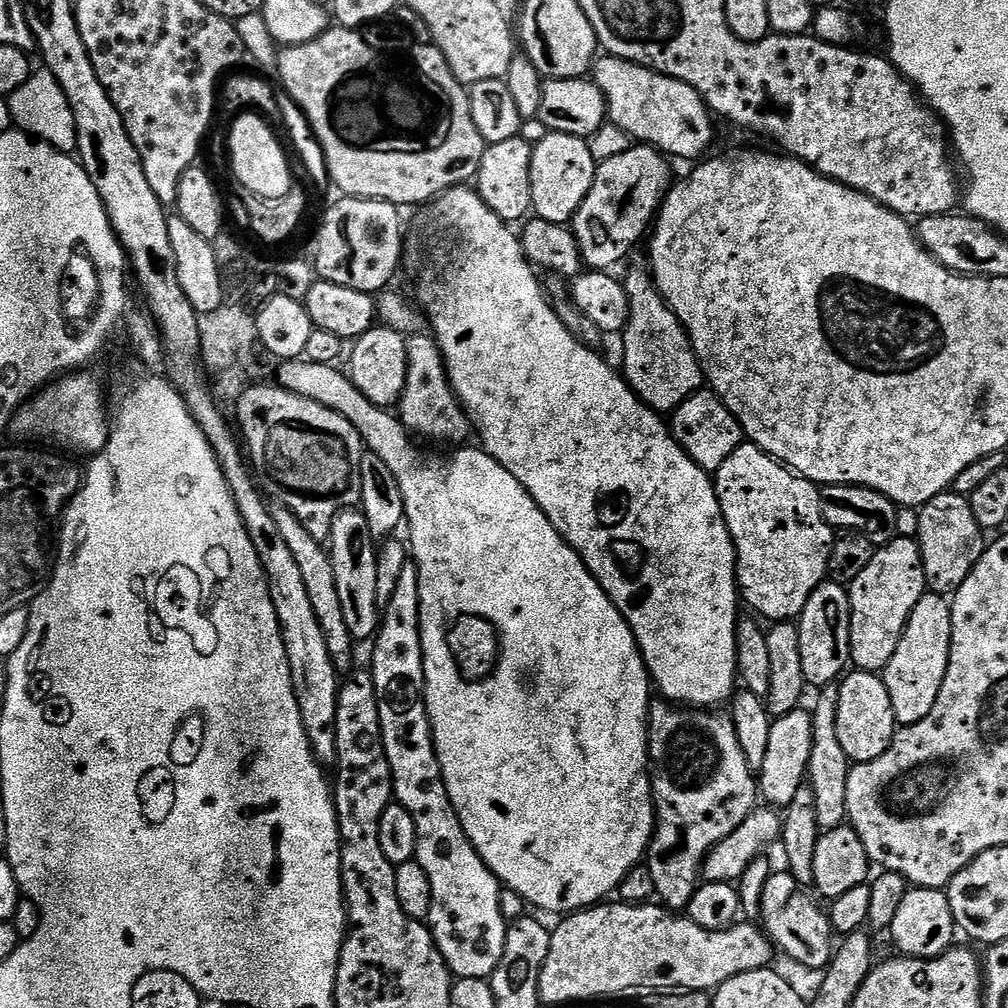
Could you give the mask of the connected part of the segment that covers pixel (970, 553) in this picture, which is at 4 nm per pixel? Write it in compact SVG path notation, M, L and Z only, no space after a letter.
M951 490L930 498L919 509L919 514L918 534L914 539L920 546L927 591L951 598L962 582L970 578L970 570L974 570L978 558L982 558L986 547L985 529L974 518L971 499Z

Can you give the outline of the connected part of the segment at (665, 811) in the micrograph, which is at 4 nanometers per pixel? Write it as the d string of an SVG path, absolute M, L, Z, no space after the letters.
M668 702L659 703L651 705L648 717L648 754L651 760L652 795L656 805L656 830L652 833L652 842L646 853L646 867L654 877L659 903L669 910L684 910L694 898L696 889L701 883L704 860L708 857L708 853L716 844L722 842L722 838L734 834L734 830L738 830L738 826L742 826L742 822L746 822L746 818L757 807L758 780L754 775L754 769L746 762L746 754L742 752L742 746L738 742L738 734L732 724L731 715L719 716L719 711L716 710L693 710L687 706L673 706Z

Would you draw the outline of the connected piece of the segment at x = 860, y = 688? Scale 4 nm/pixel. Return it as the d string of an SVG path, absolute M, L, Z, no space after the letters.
M852 670L839 681L838 687L838 738L842 750L846 750L852 764L865 764L874 762L874 758L882 758L898 731L894 706L883 679L874 672Z

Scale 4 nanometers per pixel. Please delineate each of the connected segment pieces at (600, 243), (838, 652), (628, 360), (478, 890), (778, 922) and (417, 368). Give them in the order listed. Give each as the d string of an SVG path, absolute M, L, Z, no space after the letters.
M637 143L632 147L636 148L628 148L625 152L616 152L613 156L608 156L605 160L601 159L597 163L594 182L590 186L590 194L586 194L582 206L576 211L576 217L570 221L572 233L576 235L580 253L589 269L615 269L615 264L622 263L631 254L632 247L643 236L645 239L646 233L653 227L660 206L664 203L665 195L670 187L670 181L673 179L673 177L671 178L672 172L668 169L669 157L664 153L642 143Z
M825 582L814 590L814 594L810 594L810 602L806 602L802 614L798 617L802 674L805 685L812 687L813 684L816 690L823 690L835 685L845 675L852 659L850 650L851 621L852 603L845 585Z
M647 263L636 264L622 280L628 301L630 318L624 327L624 368L622 375L631 386L636 397L648 407L661 414L675 412L682 402L690 399L695 392L705 387L704 370L700 359L688 340L688 331L680 324L679 318L670 310L652 280Z
M409 562L402 570L372 646L370 671L378 694L378 714L392 771L392 790L398 803L410 810L414 818L418 830L415 861L426 870L432 887L432 909L427 923L453 977L491 977L504 957L510 924L500 909L502 885L468 841L448 797L436 757L432 724L424 701L424 655L420 645L420 599L415 563Z
M787 870L773 871L771 878L766 882L766 890L762 894L762 924L773 945L777 949L784 948L784 952L792 960L797 960L804 968L827 969L832 961L834 951L834 933L829 913L820 909L821 901L808 893L805 885L799 884Z
M431 335L407 337L408 370L406 386L398 405L398 415L409 433L428 440L441 440L444 444L460 446L470 436L470 417L464 411L452 384L448 380L448 367L444 365L444 355Z

